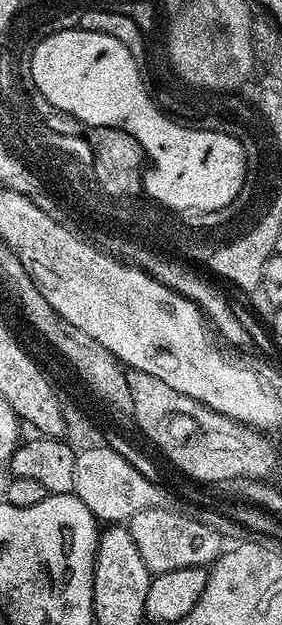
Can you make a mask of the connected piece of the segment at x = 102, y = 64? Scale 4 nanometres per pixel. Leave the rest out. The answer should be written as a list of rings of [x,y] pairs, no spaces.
[[[79,28],[46,35],[32,54],[36,93],[49,107],[77,115],[86,126],[109,125],[131,131],[154,152],[158,165],[150,176],[150,188],[157,198],[164,198],[164,208],[185,212],[226,208],[242,192],[248,171],[246,152],[234,136],[200,130],[160,109],[144,87],[140,64],[114,36]]]

